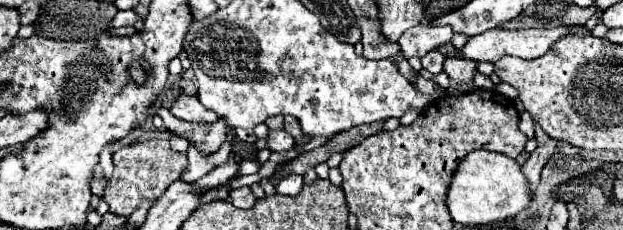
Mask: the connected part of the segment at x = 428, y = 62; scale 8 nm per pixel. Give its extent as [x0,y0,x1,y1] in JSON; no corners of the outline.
[421,50,445,75]

